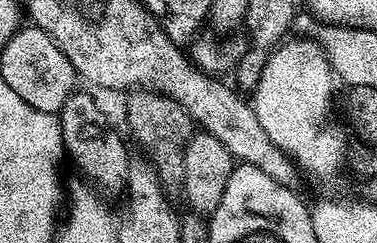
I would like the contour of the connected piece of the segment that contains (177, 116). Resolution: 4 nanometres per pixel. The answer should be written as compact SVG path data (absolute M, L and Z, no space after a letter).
M134 91L129 94L126 101L126 125L134 136L134 141L146 152L146 157L151 161L153 172L163 186L181 182L184 175L184 151L190 138L196 132L196 124L189 117L189 112L164 96L163 93L149 91Z

